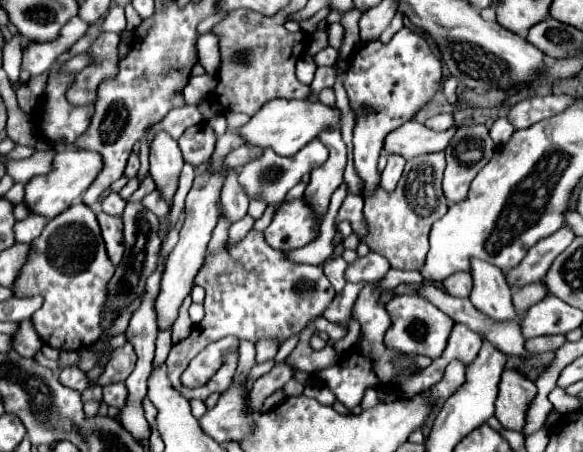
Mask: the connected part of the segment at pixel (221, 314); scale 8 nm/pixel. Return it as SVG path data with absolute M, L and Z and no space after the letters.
M254 230L249 231L241 242L233 246L225 244L223 254L207 258L205 266L195 278L195 284L203 286L207 292L205 318L199 322L197 328L193 328L193 332L185 340L173 344L167 356L171 382L187 400L191 398L205 400L213 392L221 394L232 383L238 365L236 351L225 353L223 365L205 386L185 388L181 384L183 370L209 342L215 342L229 334L239 336L239 340L253 340L253 342L257 342L261 336L285 340L293 334L299 334L309 320L321 316L323 310L329 306L331 298L335 296L335 290L329 284L327 276L323 274L321 266L295 264L285 260L283 252L271 248L265 242L264 234Z

